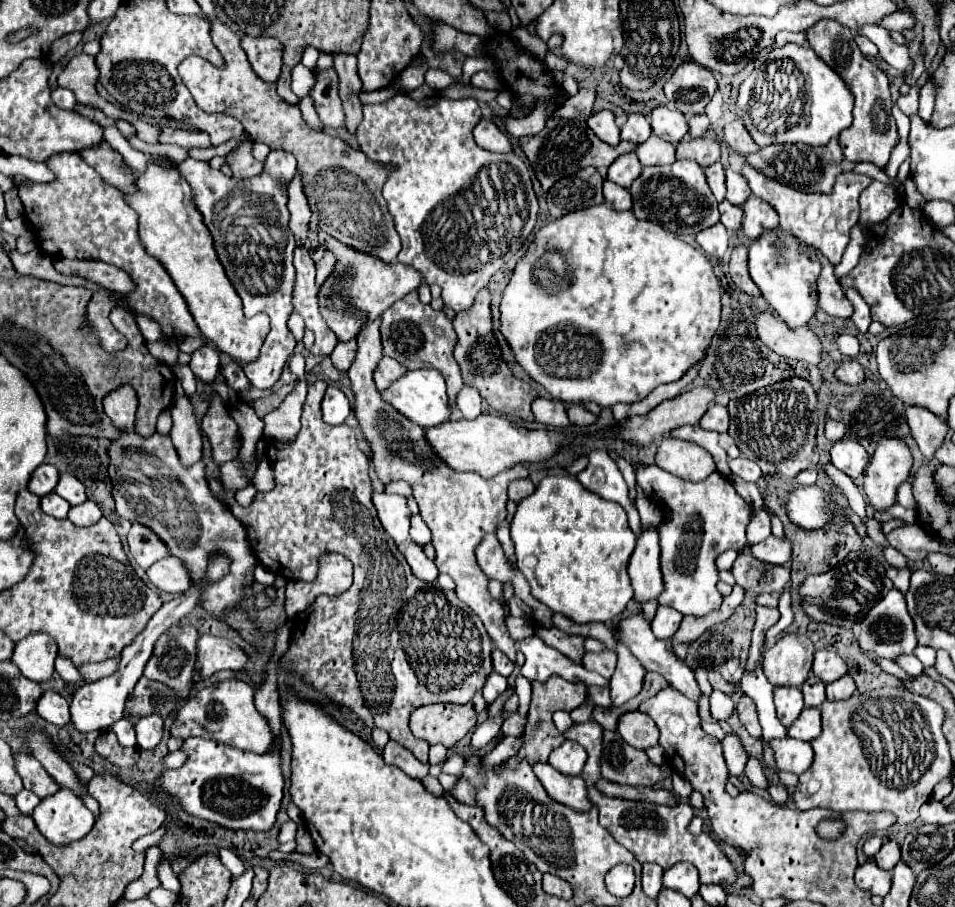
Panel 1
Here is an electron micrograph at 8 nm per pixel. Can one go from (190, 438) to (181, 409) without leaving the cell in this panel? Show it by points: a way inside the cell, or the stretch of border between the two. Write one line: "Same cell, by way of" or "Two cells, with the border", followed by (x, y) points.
Same cell, by way of (185, 423)

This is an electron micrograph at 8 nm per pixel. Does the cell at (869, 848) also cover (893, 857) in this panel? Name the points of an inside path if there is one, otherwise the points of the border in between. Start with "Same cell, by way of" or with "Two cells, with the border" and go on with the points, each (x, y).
Two cells, with the border (874, 857), (878, 854), (878, 851), (880, 851), (885, 841)

